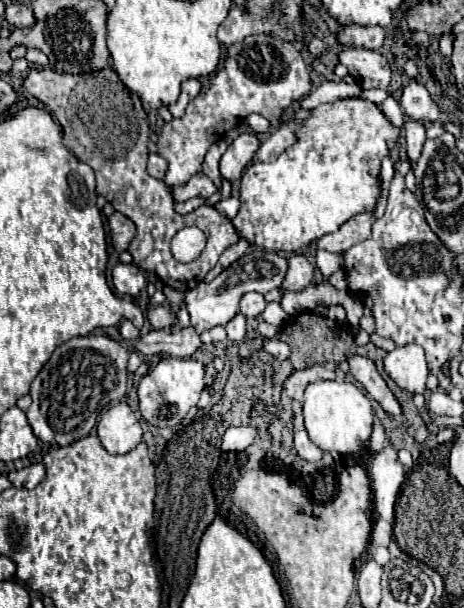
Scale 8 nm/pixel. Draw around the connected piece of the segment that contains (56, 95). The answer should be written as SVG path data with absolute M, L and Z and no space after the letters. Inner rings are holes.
M108 65L94 73L56 73L52 69L32 71L24 89L28 97L36 97L62 125L62 143L78 159L90 165L96 173L96 193L102 195L116 211L128 215L134 221L138 233L130 241L130 255L134 263L156 273L168 287L188 291L198 285L206 273L218 263L222 251L240 239L232 221L218 213L212 205L198 207L192 213L180 215L174 211L174 197L164 181L158 181L146 173L150 125L142 101L136 93L128 91L118 73ZM186 225L196 225L208 237L208 243L198 259L192 263L178 263L170 253L170 239Z

